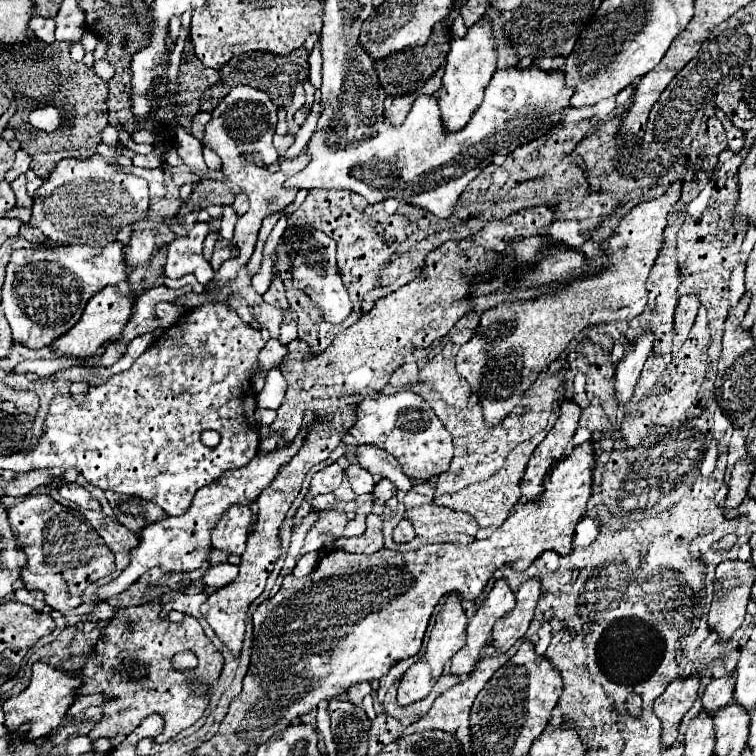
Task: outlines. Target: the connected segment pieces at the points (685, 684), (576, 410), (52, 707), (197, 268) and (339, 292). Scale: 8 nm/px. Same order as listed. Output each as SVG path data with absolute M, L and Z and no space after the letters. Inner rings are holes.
M698 677L674 679L666 691L654 701L654 715L662 721L662 743L668 747L676 741L678 727L686 711L694 705L698 695Z
M562 401L560 405L560 417L556 425L548 431L542 443L532 451L530 461L526 465L526 473L520 483L522 497L528 501L538 501L542 493L542 481L546 473L554 467L558 457L564 457L566 445L572 441L576 425L580 419L580 407L570 401Z
M34 663L30 685L20 695L10 697L2 703L4 713L6 713L6 728L10 732L16 733L22 725L34 723L36 715L38 715L38 737L46 737L52 729L56 729L64 721L68 707L74 703L78 687L80 687L78 673L70 675L70 673L64 673L64 671L56 671L56 669L52 669L44 663Z
M200 221L184 237L176 237L168 245L168 261L164 267L166 277L178 279L186 273L194 273L202 285L206 285L212 279L214 269L202 255L202 243L208 231L208 223Z
M296 229L290 237L284 237L286 245L290 247L290 275L292 275L292 285L304 291L320 309L324 321L332 324L342 322L350 313L349 296L342 283L342 277L338 273L336 265L336 241L328 237L324 231L306 231L306 229Z

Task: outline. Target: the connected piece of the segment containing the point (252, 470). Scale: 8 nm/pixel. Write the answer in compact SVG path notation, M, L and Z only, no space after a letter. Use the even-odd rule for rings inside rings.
M298 433L298 437L290 445L284 445L270 453L258 453L246 467L228 470L215 482L198 489L192 499L192 505L188 507L186 513L176 515L176 517L166 515L164 519L146 525L140 531L140 539L138 539L140 543L134 549L130 549L130 565L114 581L98 587L96 595L100 599L110 599L112 595L122 593L132 583L136 583L152 567L160 567L162 571L168 571L168 573L190 573L190 571L198 569L202 565L202 561L206 559L208 551L212 549L210 531L214 529L214 525L222 517L222 513L234 503L246 505L250 501L256 501L258 495L262 493L262 489L270 485L272 477L276 477L278 469L284 463L288 463L292 455L296 455L304 437L306 437L306 433Z

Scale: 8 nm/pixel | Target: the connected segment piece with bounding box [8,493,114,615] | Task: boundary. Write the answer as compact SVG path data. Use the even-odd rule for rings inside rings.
M46 493L18 499L16 505L8 509L8 519L28 555L22 573L24 587L28 591L42 591L46 605L62 615L82 603L80 595L88 583L106 577L114 569L112 551L104 545L88 519L78 517L72 509L60 505Z

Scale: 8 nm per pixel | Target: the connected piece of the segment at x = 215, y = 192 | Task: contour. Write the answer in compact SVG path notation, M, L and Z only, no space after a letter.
M204 179L194 185L190 199L182 203L176 217L182 219L196 209L204 209L208 205L228 205L228 203L234 203L234 193L230 191L230 187L224 181Z

